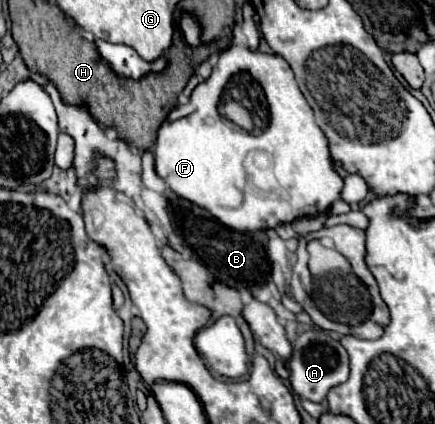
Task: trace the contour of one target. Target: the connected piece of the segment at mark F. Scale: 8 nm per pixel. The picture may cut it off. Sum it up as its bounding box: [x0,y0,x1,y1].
[154,45,344,233]

